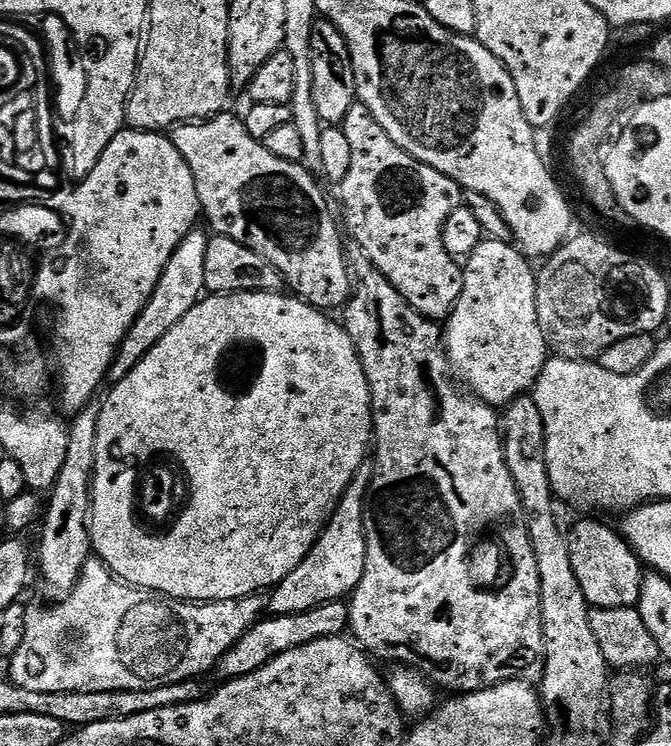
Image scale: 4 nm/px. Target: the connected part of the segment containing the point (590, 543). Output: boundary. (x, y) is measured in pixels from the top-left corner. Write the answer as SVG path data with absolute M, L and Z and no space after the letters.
M580 520L568 536L570 566L578 577L578 586L592 608L634 608L640 603L640 591L646 575L642 561L628 546L619 531L600 520Z

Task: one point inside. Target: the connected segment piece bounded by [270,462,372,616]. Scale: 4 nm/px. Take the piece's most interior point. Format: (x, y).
(332, 570)

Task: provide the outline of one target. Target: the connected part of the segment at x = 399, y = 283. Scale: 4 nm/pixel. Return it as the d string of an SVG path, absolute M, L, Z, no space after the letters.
M364 103L353 104L342 127L350 142L350 174L346 174L338 186L338 192L344 199L342 220L347 235L356 239L355 247L399 290L411 308L437 322L443 321L451 314L464 285L464 269L457 257L450 255L444 245L446 218L450 218L453 210L462 204L460 183L420 160L415 160L409 152L402 150L402 146L392 141L390 134L382 128Z

